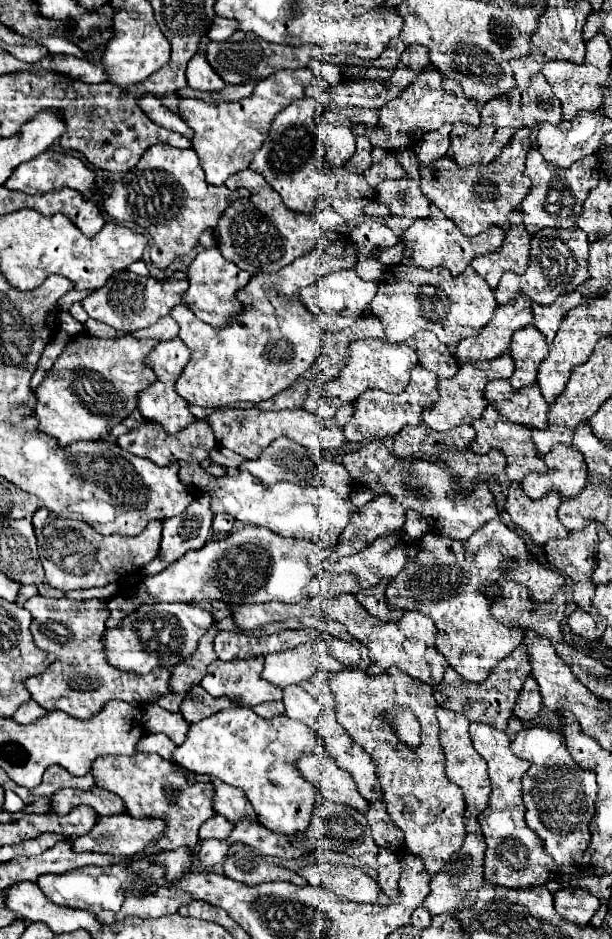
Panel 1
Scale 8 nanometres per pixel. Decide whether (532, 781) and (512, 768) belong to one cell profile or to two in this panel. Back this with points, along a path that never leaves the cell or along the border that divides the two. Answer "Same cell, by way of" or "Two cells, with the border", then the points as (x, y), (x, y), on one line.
Two cells, with the border (512, 742), (511, 750), (513, 754), (530, 762), (530, 768), (525, 772), (522, 779), (522, 799), (526, 810), (525, 822), (538, 836)

